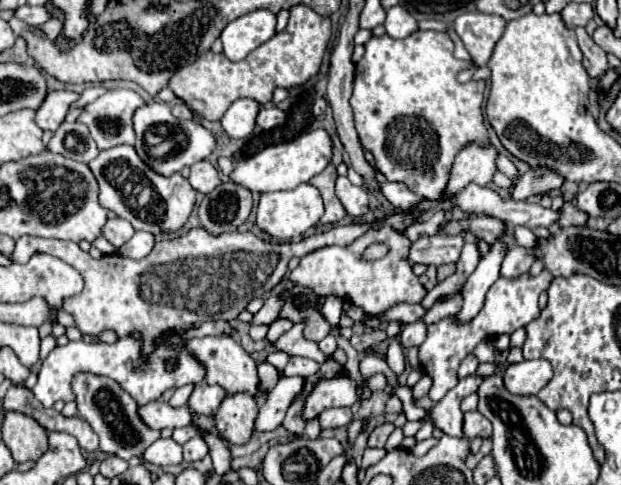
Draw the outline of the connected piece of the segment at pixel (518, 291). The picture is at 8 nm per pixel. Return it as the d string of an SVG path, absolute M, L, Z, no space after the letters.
M544 269L538 277L520 275L518 279L504 279L500 277L486 293L484 307L480 313L466 325L460 325L454 321L454 317L448 317L444 321L438 321L434 325L428 325L428 337L420 345L420 365L426 371L426 375L432 377L432 389L428 397L432 401L440 401L456 383L458 383L458 365L460 361L472 353L472 349L482 341L482 339L492 339L498 335L512 335L516 329L526 327L534 319L540 317L540 307L538 307L538 295L548 289L552 281L552 275Z

